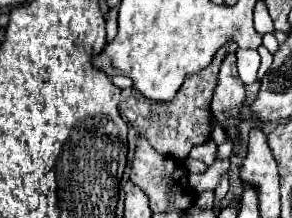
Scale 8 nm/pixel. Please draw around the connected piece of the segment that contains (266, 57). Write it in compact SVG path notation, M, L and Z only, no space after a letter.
M261 45L257 51L261 57L261 64L257 74L257 81L261 81L273 62L273 56L263 45Z

